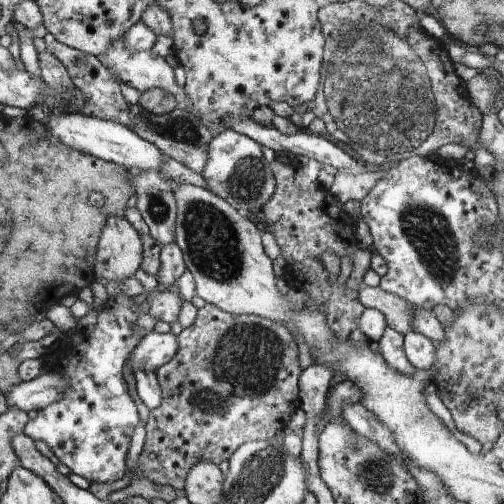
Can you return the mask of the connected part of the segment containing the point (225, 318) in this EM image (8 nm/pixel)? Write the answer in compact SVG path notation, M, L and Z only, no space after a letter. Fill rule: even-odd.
M206 303L198 310L195 324L183 329L178 337L180 347L175 358L156 370L163 389L162 406L150 411L143 452L127 478L147 477L156 484L185 489L190 470L200 462L221 464L223 460L229 461L244 444L270 441L285 431L291 416L302 406L300 376L304 369L299 360L299 346L290 328L267 317L236 315ZM213 398L221 398L227 408L215 412ZM137 468L140 471L134 476Z

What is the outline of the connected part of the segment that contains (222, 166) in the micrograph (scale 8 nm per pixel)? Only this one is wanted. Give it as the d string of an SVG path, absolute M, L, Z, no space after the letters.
M224 129L211 141L207 164L202 170L208 188L216 195L230 200L242 214L261 210L273 198L275 192L274 172L270 163L265 161L261 145L247 135Z

